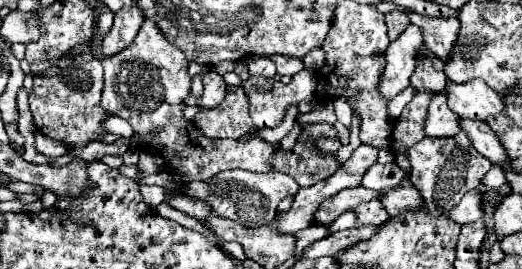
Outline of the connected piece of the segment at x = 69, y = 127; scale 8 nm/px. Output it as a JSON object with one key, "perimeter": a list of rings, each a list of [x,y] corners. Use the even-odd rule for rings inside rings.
{"perimeter":[[[97,58],[87,64],[65,66],[61,74],[53,78],[35,78],[33,92],[29,94],[31,114],[35,118],[37,130],[49,138],[63,142],[65,146],[87,144],[91,140],[99,140],[105,130],[101,128],[101,120],[107,112],[101,108],[101,88],[103,88],[103,66]]]}

